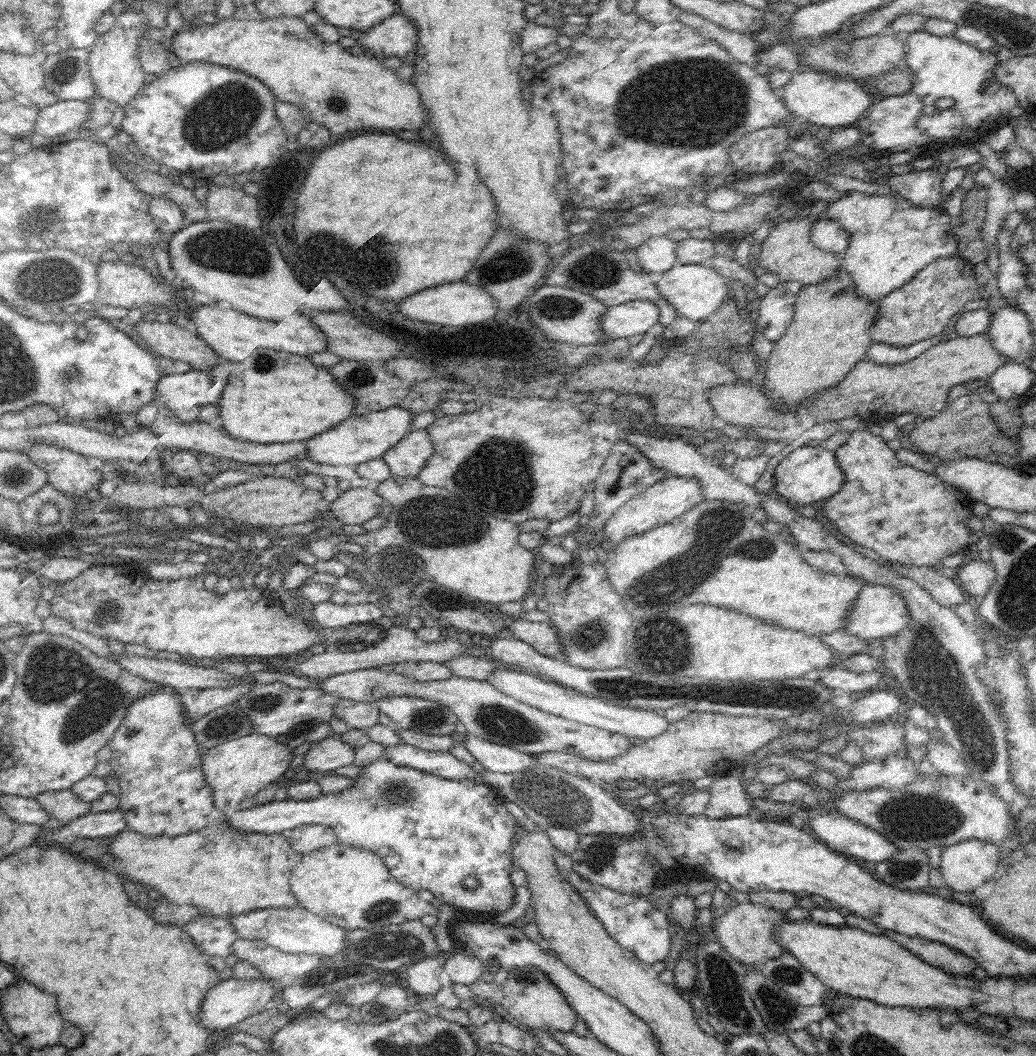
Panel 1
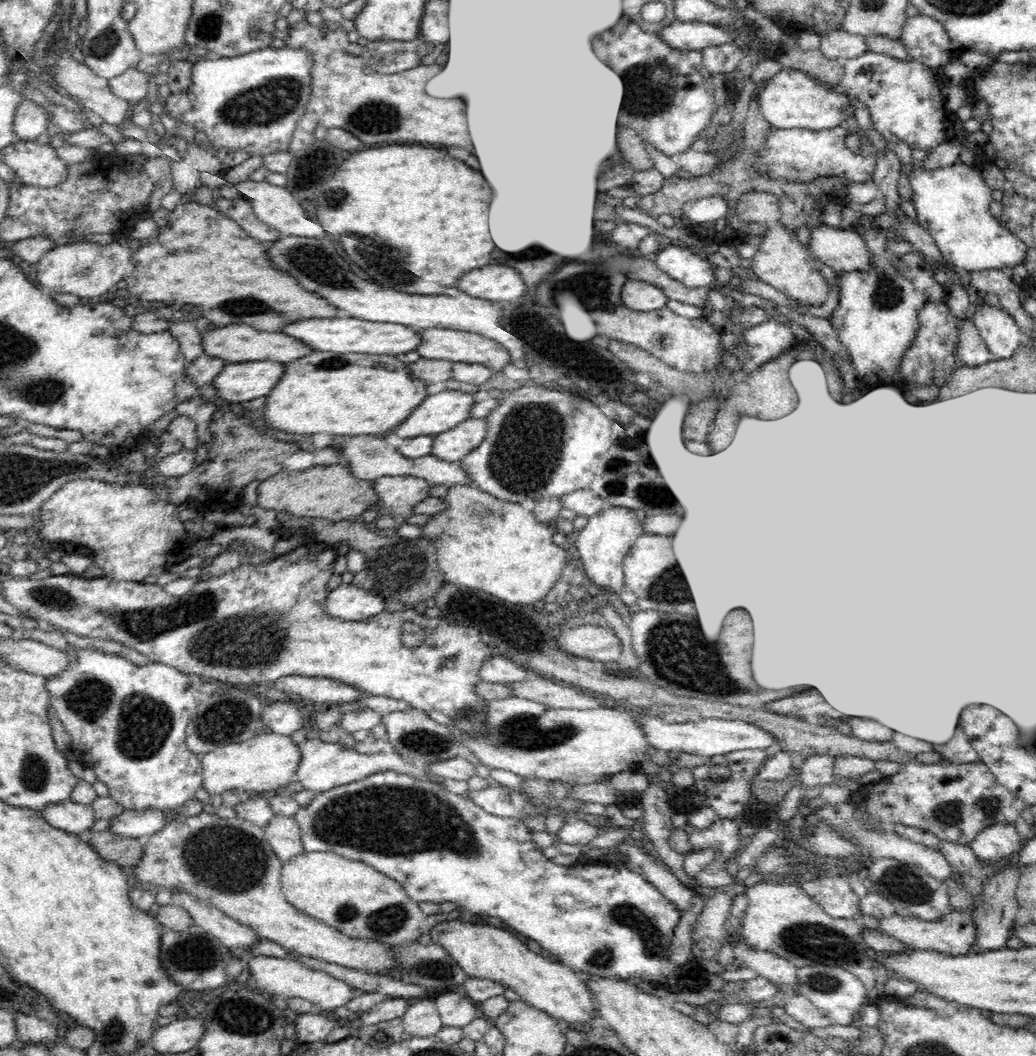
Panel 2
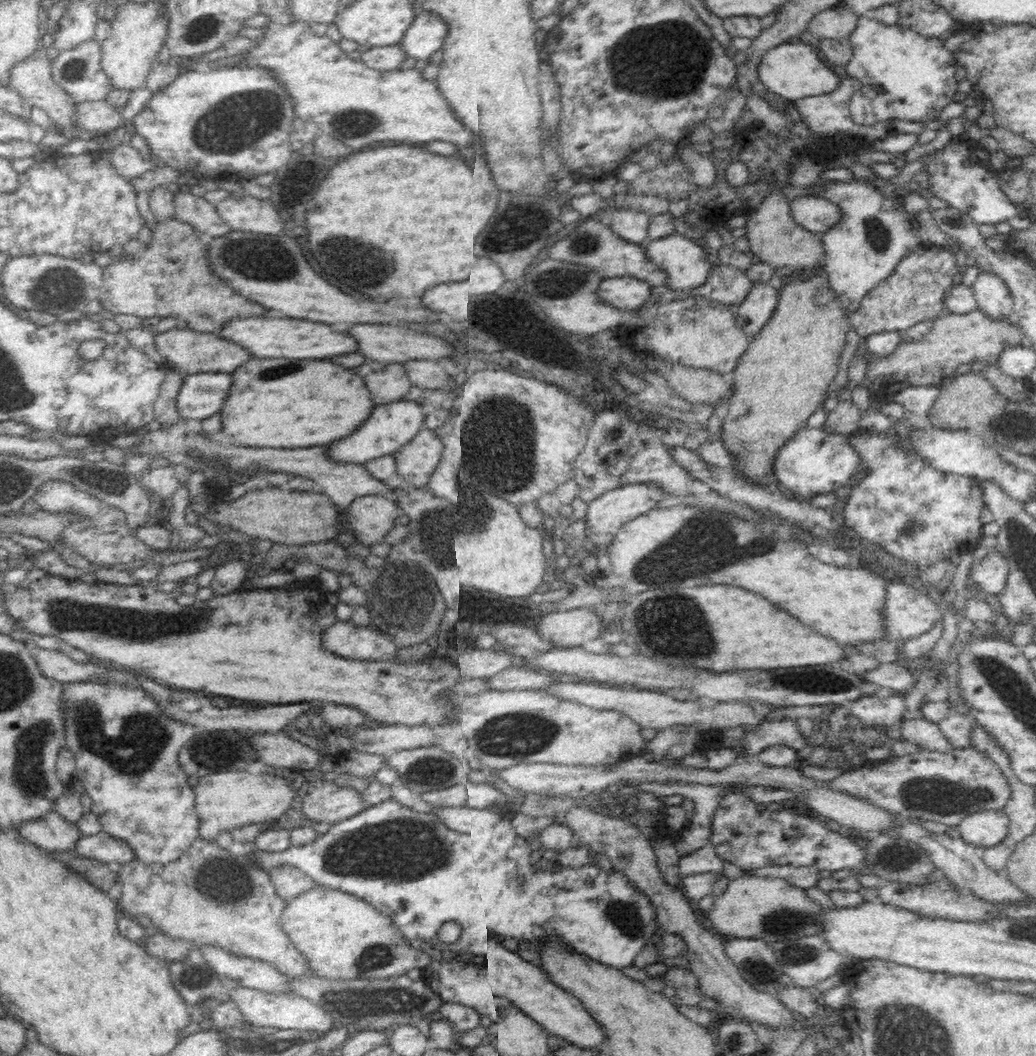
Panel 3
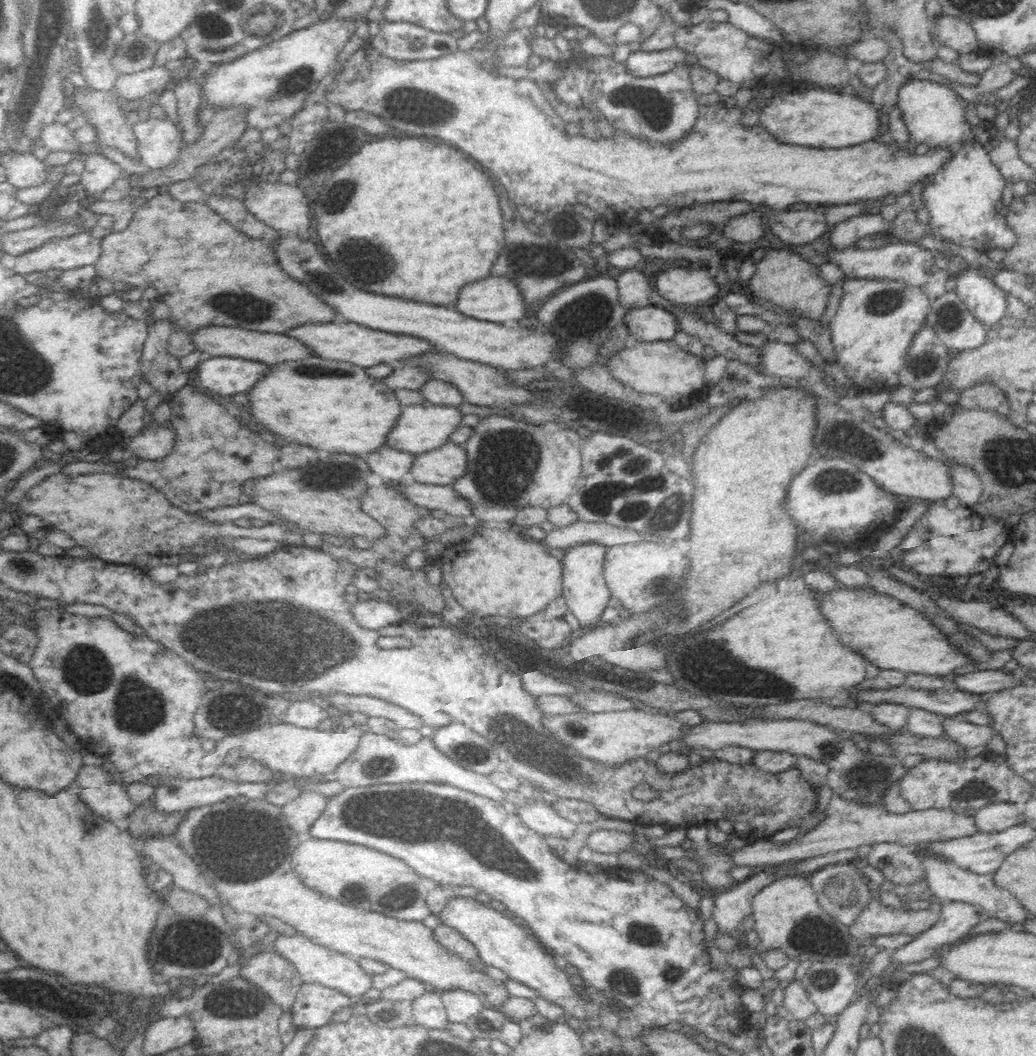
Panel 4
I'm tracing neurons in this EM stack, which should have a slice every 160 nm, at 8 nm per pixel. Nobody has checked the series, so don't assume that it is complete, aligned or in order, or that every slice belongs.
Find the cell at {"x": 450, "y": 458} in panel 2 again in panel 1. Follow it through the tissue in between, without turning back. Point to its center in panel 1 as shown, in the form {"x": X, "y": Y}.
{"x": 407, "y": 460}

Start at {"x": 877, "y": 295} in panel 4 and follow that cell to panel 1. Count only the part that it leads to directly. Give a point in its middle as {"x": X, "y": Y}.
{"x": 892, "y": 246}

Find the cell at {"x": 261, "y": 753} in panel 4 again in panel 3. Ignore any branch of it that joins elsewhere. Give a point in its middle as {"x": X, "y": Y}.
{"x": 228, "y": 800}

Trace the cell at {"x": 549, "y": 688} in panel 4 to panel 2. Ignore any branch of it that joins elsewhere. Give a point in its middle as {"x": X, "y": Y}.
{"x": 498, "y": 670}

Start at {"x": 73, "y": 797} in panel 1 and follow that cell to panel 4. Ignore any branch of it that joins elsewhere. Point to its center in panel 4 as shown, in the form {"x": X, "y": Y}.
{"x": 109, "y": 801}

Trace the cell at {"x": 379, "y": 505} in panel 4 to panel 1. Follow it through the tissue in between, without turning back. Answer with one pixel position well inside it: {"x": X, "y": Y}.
{"x": 357, "y": 506}

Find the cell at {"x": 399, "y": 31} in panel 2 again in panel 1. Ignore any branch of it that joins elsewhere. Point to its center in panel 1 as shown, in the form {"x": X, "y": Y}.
{"x": 349, "y": 4}

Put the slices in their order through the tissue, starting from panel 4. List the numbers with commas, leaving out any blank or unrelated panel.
4, 2, 3, 1

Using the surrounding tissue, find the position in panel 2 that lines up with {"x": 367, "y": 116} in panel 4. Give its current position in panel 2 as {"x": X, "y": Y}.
{"x": 355, "y": 130}

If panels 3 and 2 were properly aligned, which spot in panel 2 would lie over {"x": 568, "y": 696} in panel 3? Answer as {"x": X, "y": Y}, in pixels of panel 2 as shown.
{"x": 559, "y": 709}

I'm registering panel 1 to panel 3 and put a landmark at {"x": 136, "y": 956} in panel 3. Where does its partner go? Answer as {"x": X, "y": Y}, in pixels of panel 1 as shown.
{"x": 150, "y": 918}

